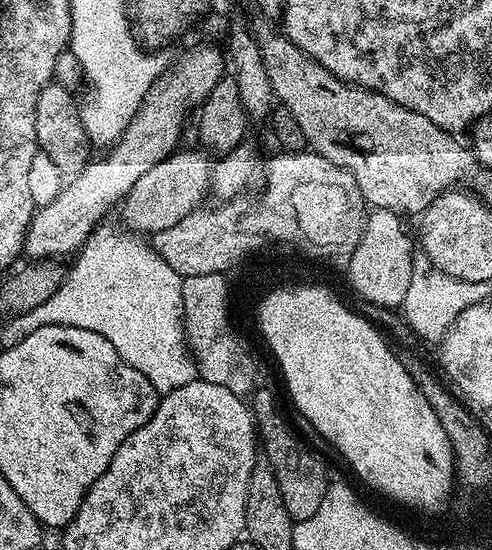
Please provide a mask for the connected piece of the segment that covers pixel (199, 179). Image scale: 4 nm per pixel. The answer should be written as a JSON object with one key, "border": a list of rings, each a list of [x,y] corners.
{"border":[[[176,150],[155,163],[133,183],[121,202],[125,229],[140,235],[150,235],[176,226],[185,215],[202,204],[208,192],[211,161],[204,152],[197,151]]]}

